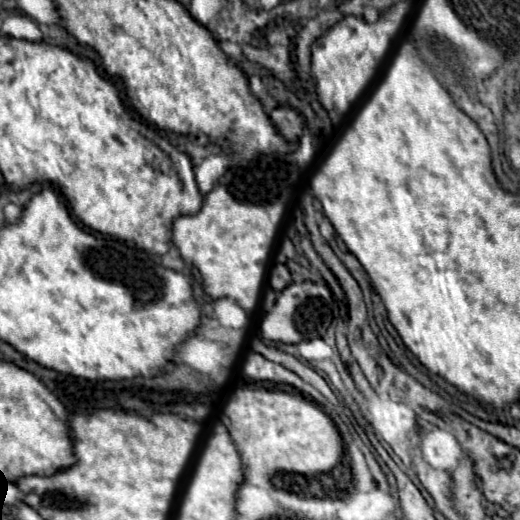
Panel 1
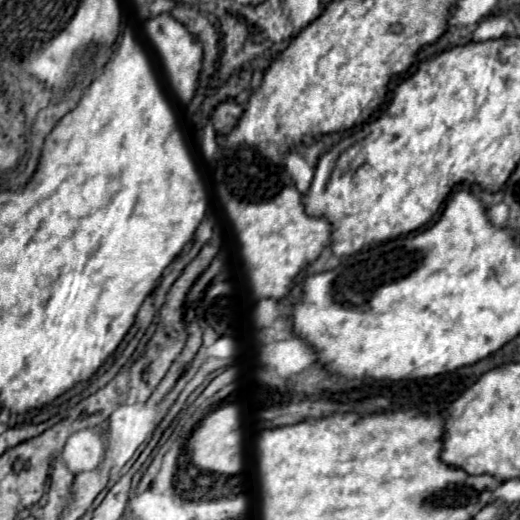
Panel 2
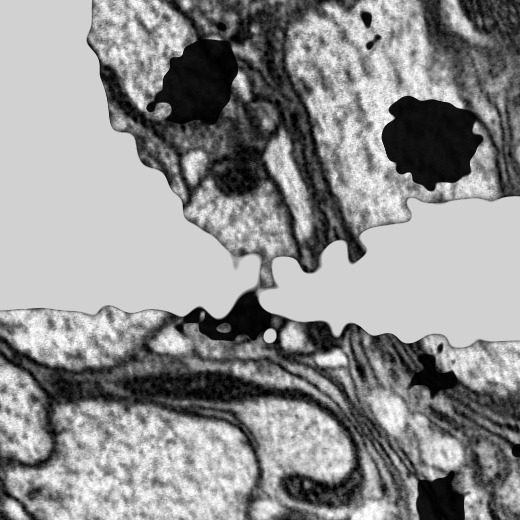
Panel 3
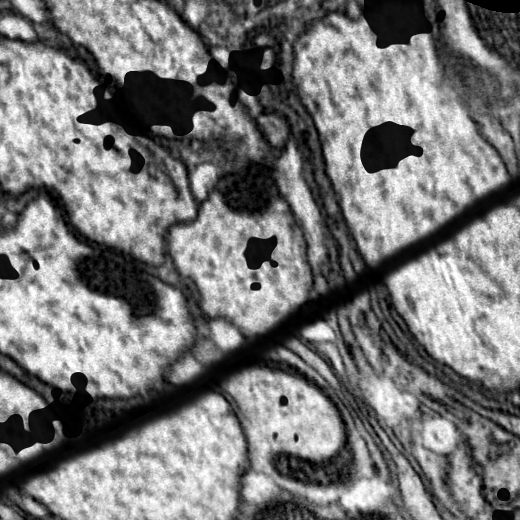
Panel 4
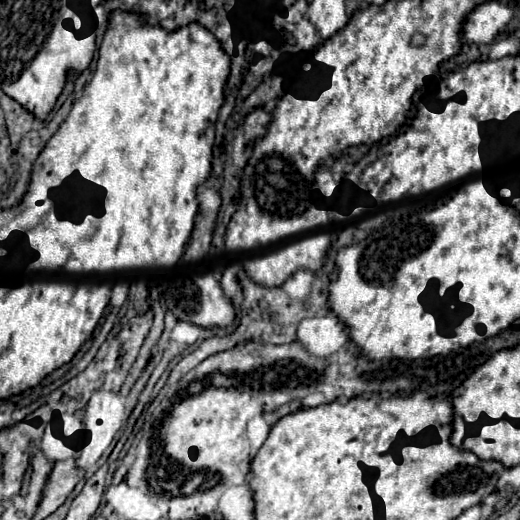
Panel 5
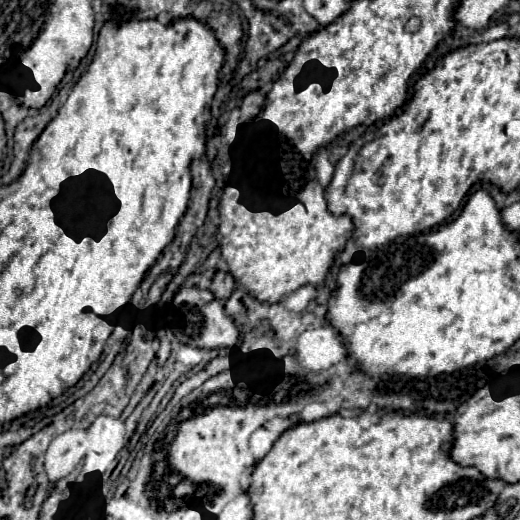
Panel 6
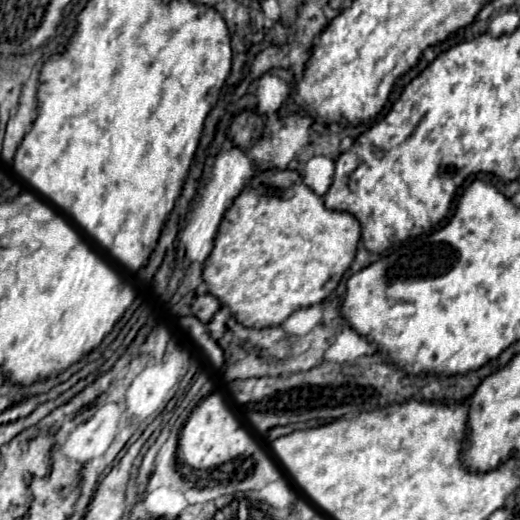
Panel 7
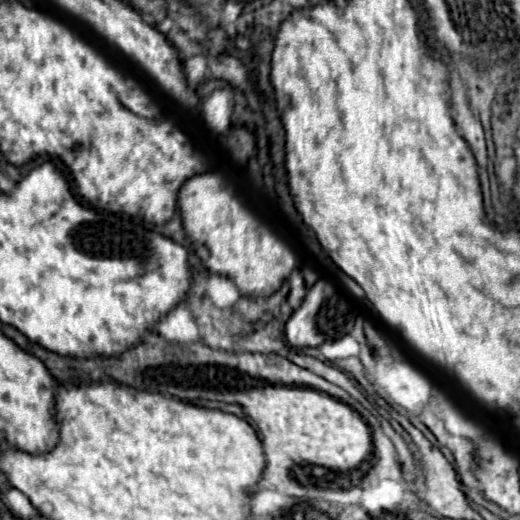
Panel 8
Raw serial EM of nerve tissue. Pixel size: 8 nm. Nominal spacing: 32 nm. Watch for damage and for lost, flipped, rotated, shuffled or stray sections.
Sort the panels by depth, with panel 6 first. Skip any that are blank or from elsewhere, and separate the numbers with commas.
6, 5, 2, 1, 4, 3, 8, 7

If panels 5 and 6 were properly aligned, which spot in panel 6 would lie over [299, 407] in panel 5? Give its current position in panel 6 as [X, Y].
[302, 419]

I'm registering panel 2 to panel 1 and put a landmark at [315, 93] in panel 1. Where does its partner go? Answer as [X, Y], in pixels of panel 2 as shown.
[200, 88]

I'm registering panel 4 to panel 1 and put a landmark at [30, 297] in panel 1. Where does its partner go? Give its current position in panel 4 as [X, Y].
[29, 309]

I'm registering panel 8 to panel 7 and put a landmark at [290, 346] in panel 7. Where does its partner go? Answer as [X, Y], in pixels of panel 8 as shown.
[228, 320]

